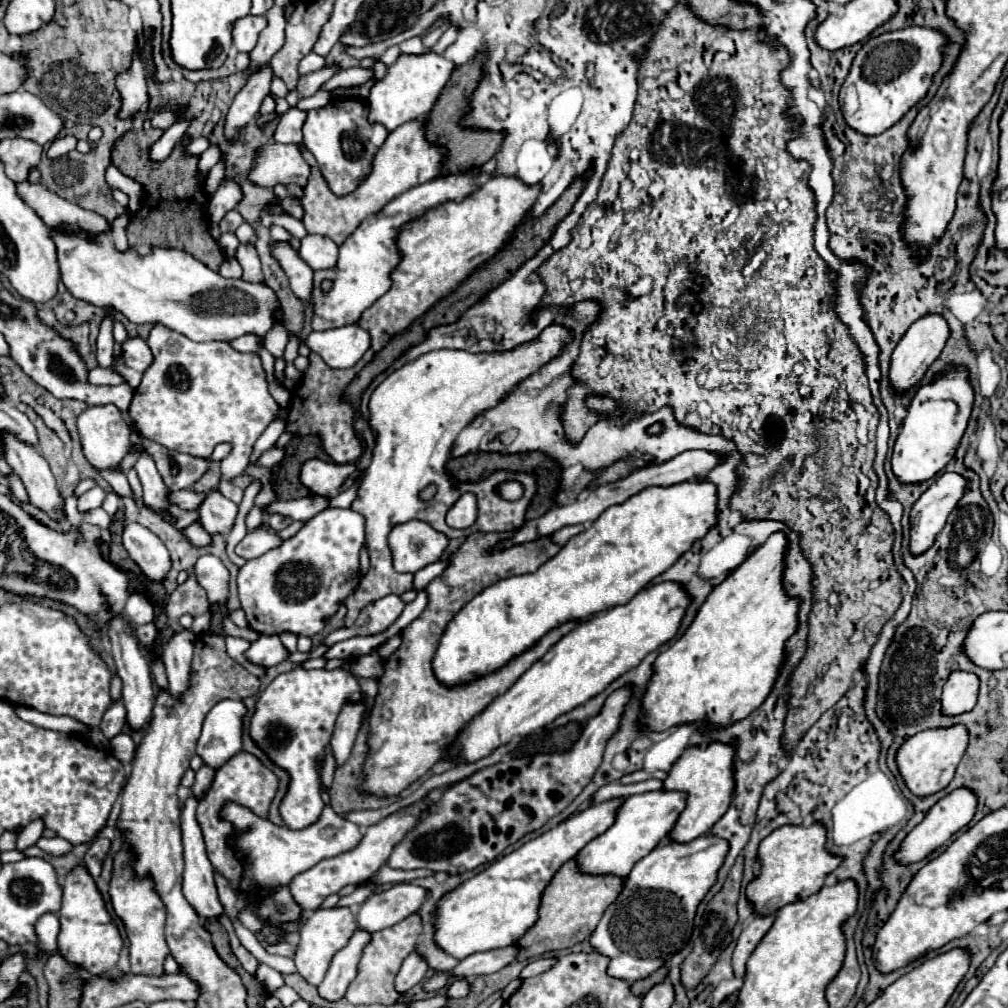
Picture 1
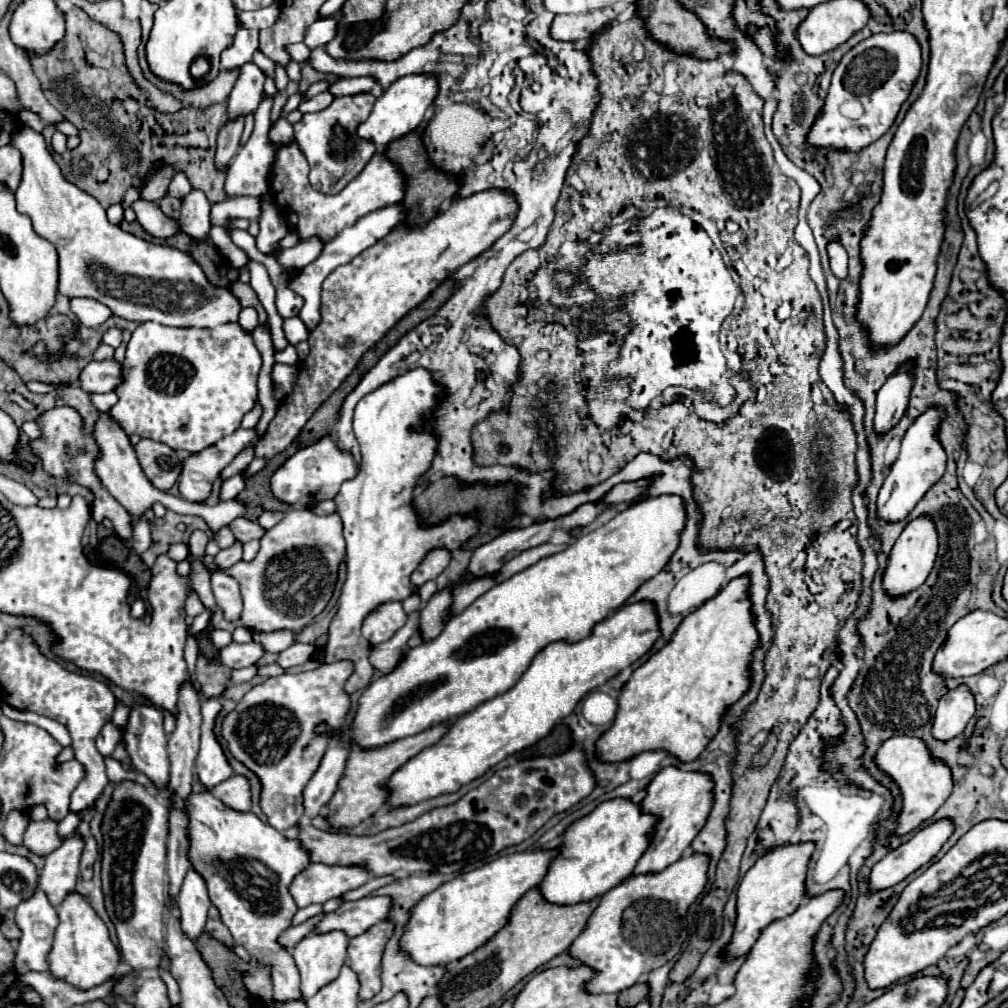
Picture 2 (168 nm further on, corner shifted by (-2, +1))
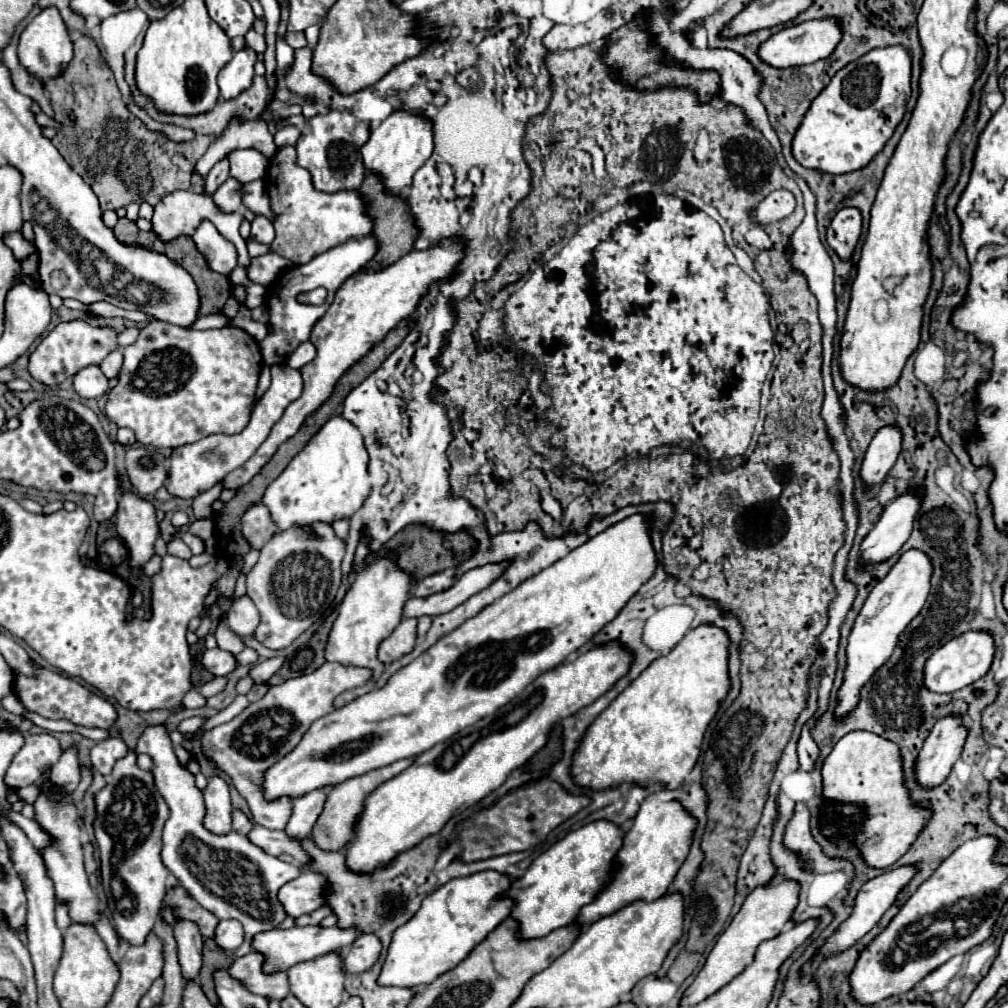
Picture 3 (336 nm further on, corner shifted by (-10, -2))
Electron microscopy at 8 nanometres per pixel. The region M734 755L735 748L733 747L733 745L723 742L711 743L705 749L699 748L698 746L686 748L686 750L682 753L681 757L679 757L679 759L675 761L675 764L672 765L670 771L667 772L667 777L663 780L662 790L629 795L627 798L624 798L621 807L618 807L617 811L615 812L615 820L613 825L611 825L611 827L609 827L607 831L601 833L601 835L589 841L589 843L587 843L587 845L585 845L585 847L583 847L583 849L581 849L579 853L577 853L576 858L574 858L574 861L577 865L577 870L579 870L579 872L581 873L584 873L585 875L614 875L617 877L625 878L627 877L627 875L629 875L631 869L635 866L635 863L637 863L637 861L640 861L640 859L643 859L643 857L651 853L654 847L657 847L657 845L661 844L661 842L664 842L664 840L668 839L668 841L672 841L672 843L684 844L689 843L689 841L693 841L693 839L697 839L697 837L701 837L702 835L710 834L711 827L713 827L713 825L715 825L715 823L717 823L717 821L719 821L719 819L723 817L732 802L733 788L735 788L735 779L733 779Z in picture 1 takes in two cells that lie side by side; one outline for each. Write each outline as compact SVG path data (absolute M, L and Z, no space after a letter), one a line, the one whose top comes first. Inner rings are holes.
M723 742L711 743L705 749L689 747L675 761L666 779L663 780L663 791L680 791L687 794L685 809L679 814L677 822L668 836L672 843L689 843L697 837L710 834L710 829L723 817L733 798L733 757L735 748L733 745Z
M656 790L629 795L615 812L613 825L592 839L577 853L577 870L585 875L614 875L625 878L637 861L653 851L669 836L679 814L685 809L687 794L680 791Z

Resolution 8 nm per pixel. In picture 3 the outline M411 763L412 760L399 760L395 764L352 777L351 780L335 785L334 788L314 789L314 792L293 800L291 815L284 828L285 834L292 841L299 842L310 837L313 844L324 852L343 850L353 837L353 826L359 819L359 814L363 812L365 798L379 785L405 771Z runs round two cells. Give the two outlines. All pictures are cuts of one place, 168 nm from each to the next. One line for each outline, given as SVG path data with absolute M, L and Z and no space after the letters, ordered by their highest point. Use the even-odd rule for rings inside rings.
M399 760L395 764L386 765L383 768L375 769L358 777L352 777L351 780L344 781L342 784L335 785L334 788L330 788L329 792L327 792L323 810L320 810L319 817L316 818L315 825L313 825L313 830L311 830L309 836L313 844L317 845L324 852L343 850L353 837L353 826L357 819L359 819L359 814L363 812L365 798L374 789L377 789L379 785L405 771L411 763L412 760Z
M330 788L314 789L314 792L307 793L298 800L293 800L291 815L284 828L289 839L303 842L310 836L315 820L319 817L320 810L323 810L329 790Z

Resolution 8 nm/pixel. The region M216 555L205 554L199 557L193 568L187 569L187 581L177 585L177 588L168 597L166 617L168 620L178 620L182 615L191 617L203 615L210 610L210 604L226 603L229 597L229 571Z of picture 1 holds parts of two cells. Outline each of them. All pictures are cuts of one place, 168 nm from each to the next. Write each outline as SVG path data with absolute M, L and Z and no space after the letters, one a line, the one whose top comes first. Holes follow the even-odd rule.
M216 555L199 557L192 568L197 582L205 588L209 604L226 603L229 597L229 571Z
M192 568L187 569L187 581L177 585L177 588L168 597L166 604L166 617L168 620L178 620L182 615L188 614L191 617L203 615L210 610L205 588L197 582L196 575Z

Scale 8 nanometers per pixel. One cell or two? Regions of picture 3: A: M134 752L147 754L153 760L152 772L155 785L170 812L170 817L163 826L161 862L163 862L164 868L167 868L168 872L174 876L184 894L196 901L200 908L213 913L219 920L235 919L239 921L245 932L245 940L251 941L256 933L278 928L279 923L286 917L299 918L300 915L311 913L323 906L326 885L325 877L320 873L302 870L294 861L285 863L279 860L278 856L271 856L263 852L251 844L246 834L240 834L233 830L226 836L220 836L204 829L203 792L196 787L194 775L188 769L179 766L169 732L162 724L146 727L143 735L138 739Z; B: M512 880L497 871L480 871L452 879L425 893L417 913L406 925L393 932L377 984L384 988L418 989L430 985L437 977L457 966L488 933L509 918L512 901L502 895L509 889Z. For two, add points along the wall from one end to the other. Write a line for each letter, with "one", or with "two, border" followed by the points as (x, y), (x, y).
A: two, border (302, 870), (297, 876), (285, 882), (276, 891), (276, 899), (287, 916)
B: one

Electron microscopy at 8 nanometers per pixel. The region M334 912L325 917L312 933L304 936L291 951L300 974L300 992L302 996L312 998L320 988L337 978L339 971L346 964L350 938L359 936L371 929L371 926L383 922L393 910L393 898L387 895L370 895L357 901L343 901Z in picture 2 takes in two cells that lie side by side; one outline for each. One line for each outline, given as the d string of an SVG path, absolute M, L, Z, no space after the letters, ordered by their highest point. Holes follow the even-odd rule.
M370 895L357 901L343 901L334 912L325 917L315 927L314 932L343 930L353 938L371 929L371 926L383 922L393 910L393 898L387 895Z
M343 930L322 933L312 931L290 950L300 974L300 992L305 999L312 998L320 988L337 978L342 966L346 964L349 940L350 937Z

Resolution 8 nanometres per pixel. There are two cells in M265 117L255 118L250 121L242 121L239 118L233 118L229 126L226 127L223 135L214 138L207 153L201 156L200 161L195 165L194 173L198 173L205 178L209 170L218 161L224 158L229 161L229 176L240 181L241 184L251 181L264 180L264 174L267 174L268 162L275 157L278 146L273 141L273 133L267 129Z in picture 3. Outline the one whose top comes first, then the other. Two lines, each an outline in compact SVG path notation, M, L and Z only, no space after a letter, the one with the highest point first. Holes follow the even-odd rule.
M265 117L250 121L233 118L223 135L214 138L207 153L201 156L200 161L195 165L194 173L205 178L218 161L227 158L227 155L236 149L255 149L268 161L271 160L279 147L275 145L273 133L267 129L267 124Z
M236 149L226 159L229 161L230 178L237 179L241 184L264 180L264 174L267 174L269 161L255 149Z

